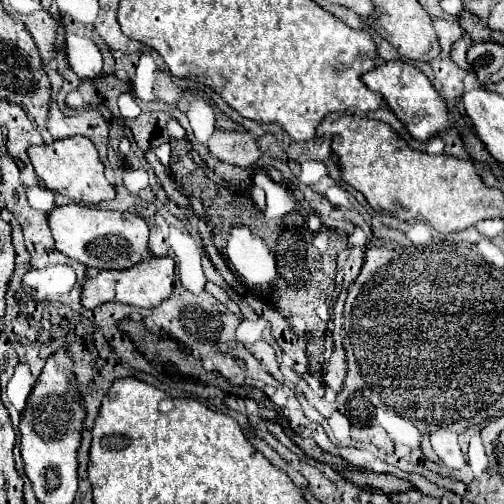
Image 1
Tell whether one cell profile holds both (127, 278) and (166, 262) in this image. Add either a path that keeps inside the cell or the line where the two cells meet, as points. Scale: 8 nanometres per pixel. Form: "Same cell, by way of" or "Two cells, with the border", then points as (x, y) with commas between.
Same cell, by way of (147, 276)

